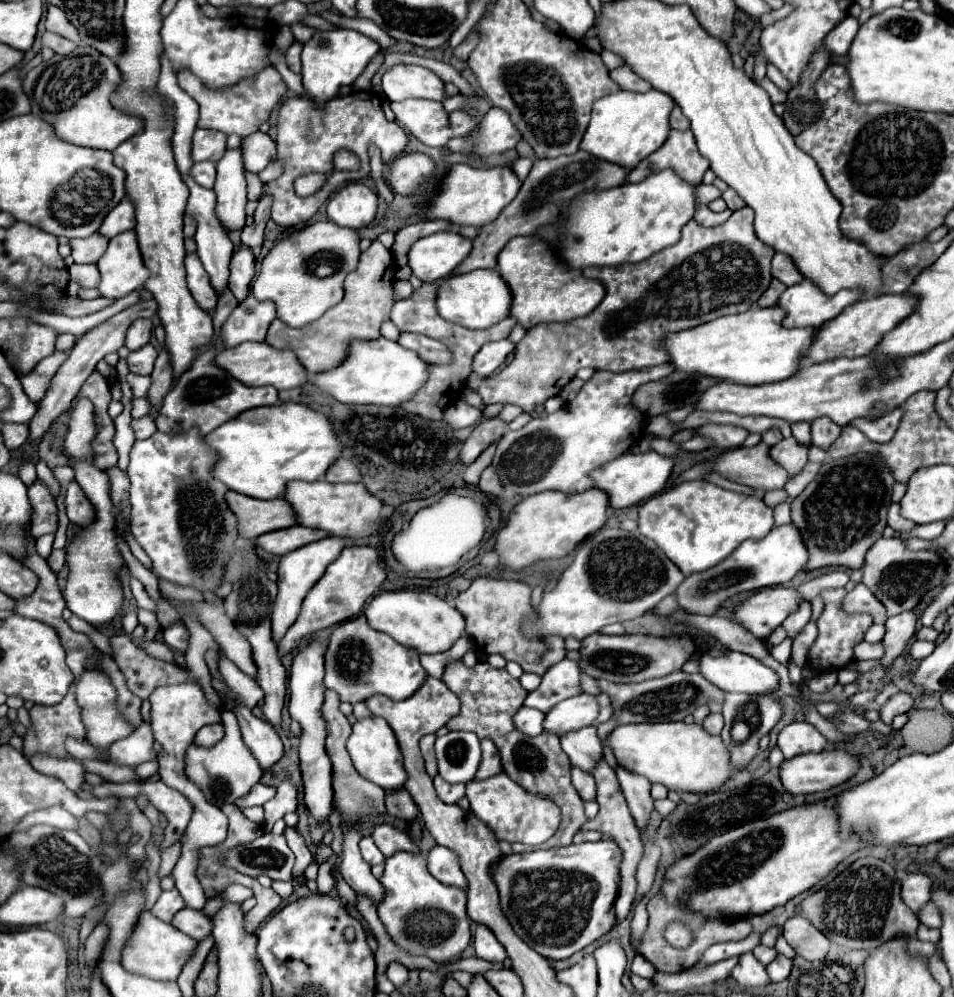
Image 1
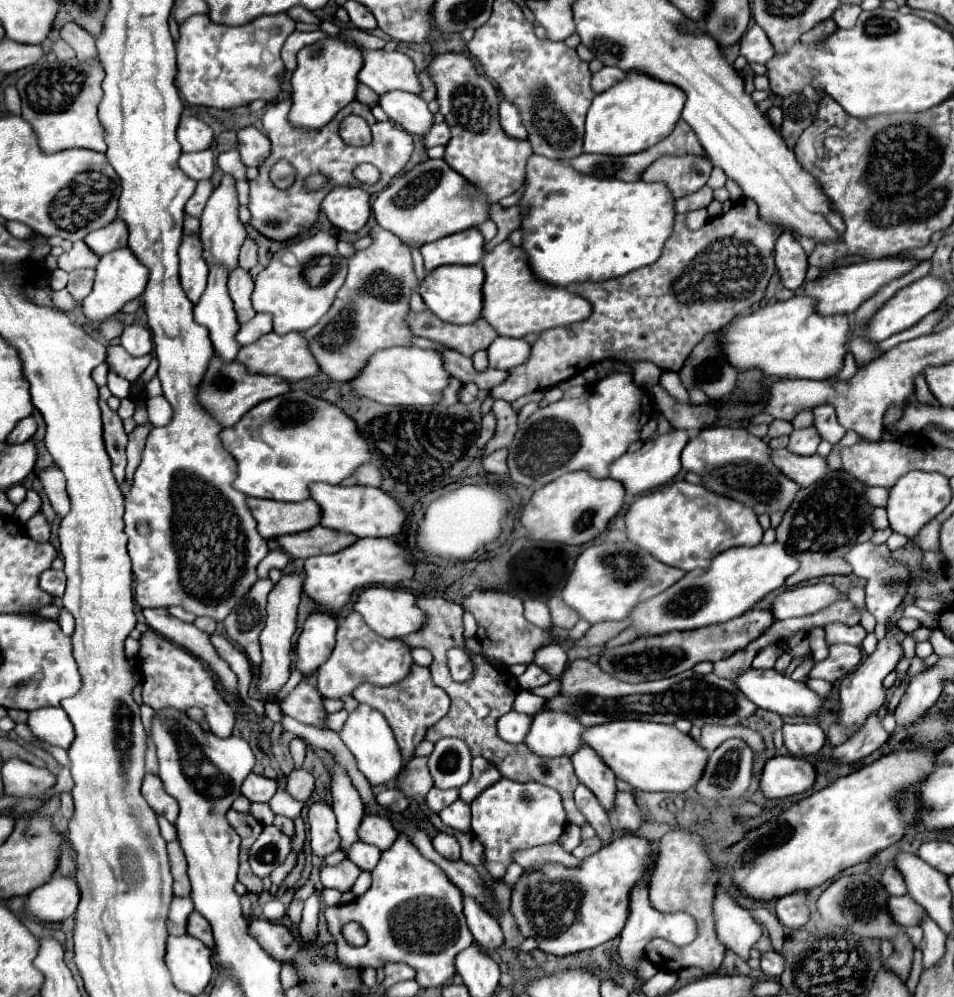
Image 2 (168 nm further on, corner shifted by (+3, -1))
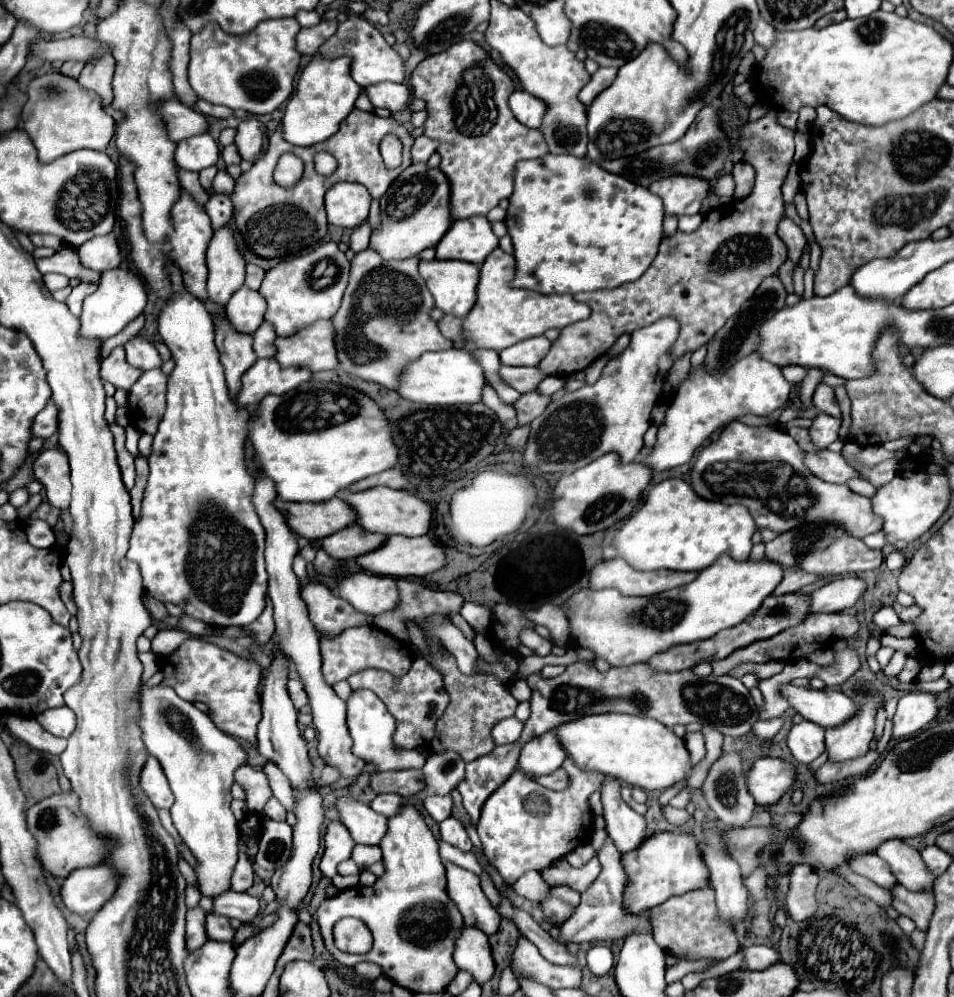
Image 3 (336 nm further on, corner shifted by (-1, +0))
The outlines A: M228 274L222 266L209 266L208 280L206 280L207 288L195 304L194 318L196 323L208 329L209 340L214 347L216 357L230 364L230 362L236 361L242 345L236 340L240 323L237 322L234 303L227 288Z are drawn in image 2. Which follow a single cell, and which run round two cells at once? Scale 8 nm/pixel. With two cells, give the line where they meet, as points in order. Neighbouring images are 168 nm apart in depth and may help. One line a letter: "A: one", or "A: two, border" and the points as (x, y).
A: one

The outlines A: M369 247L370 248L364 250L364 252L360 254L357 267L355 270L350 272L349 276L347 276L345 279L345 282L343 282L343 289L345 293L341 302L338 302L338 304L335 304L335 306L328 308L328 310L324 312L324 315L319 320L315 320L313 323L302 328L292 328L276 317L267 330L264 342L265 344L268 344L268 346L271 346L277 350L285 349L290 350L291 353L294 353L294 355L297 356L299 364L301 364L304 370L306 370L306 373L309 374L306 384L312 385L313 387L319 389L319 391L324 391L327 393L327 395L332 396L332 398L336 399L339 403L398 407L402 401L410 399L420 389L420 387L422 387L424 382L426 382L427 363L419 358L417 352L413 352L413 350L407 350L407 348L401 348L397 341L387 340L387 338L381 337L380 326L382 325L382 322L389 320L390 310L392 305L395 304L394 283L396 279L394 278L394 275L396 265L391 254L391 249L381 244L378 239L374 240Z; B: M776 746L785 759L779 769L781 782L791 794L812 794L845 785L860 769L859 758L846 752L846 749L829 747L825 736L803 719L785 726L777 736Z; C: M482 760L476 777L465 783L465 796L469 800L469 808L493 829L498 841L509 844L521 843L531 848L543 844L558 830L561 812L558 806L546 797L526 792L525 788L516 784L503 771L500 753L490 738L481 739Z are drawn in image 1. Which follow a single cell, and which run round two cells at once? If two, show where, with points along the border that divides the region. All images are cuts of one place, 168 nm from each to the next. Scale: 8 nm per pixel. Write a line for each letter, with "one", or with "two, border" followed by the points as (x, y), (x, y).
A: two, border (380, 337), (354, 338), (347, 345), (345, 356), (338, 363), (309, 375)
B: two, border (829, 747), (821, 751), (799, 753), (785, 759)
C: two, border (502, 771), (483, 779), (475, 779)

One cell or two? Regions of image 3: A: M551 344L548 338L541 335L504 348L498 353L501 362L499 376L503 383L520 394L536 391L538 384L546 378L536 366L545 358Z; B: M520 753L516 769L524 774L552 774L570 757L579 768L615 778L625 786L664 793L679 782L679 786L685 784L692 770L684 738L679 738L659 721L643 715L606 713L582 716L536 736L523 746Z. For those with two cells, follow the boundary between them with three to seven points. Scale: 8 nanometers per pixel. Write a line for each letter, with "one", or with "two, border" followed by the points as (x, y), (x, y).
A: two, border (501, 365), (518, 366), (535, 367)
B: two, border (556, 729), (556, 736), (568, 756)

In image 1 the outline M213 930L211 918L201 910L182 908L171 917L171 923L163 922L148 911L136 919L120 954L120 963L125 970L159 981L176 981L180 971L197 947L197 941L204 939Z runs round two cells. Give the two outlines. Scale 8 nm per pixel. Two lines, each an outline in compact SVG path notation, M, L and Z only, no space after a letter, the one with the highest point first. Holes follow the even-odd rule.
M188 907L178 910L171 917L171 924L176 930L190 936L195 941L201 941L213 930L211 918L206 917L201 910Z
M148 911L136 919L120 954L120 963L125 970L159 981L176 981L180 971L197 947L197 941L176 930L169 922L163 922Z

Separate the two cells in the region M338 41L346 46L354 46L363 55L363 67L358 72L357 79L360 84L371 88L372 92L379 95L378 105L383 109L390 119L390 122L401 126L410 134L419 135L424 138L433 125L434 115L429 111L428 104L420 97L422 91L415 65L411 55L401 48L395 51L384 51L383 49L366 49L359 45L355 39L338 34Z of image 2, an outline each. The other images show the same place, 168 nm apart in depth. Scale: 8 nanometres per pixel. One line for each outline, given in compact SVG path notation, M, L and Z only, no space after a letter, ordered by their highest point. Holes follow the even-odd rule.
M338 34L338 41L346 46L354 46L363 55L363 67L358 72L360 84L371 88L372 92L381 96L387 91L408 91L419 94L422 91L415 65L411 55L401 48L395 51L383 49L366 49L355 39Z
M400 90L387 91L379 97L378 105L387 114L390 122L422 138L434 123L434 115L419 94Z

